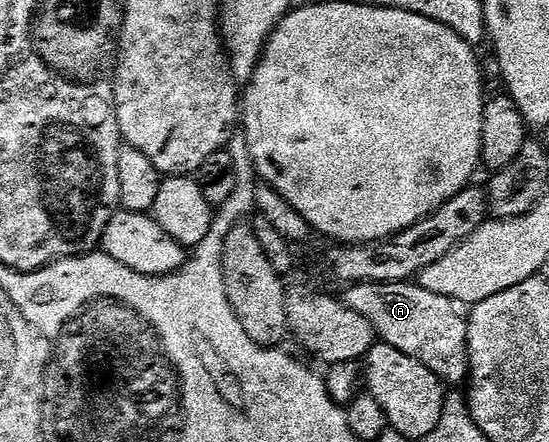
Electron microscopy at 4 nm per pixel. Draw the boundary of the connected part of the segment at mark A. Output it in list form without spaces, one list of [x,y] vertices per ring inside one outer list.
[[[356,282],[345,287],[344,301],[352,311],[364,316],[371,324],[375,335],[392,348],[412,356],[412,360],[420,360],[424,368],[428,368],[443,383],[462,384],[470,373],[470,353],[468,352],[467,319],[461,314],[456,303],[444,296],[436,296],[436,292],[428,292],[428,288],[409,282]]]

